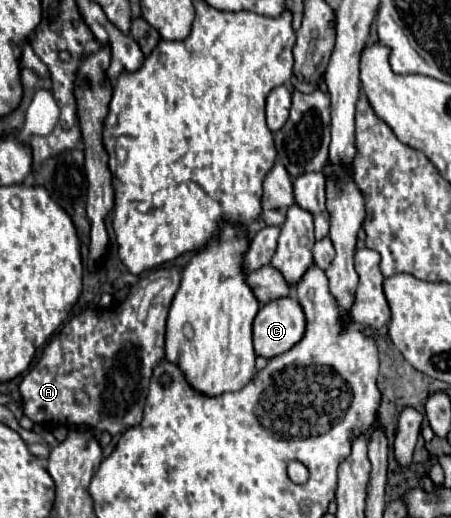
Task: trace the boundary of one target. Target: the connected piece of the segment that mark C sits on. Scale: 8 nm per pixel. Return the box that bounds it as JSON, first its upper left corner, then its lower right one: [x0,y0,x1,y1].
[254,296,306,358]

